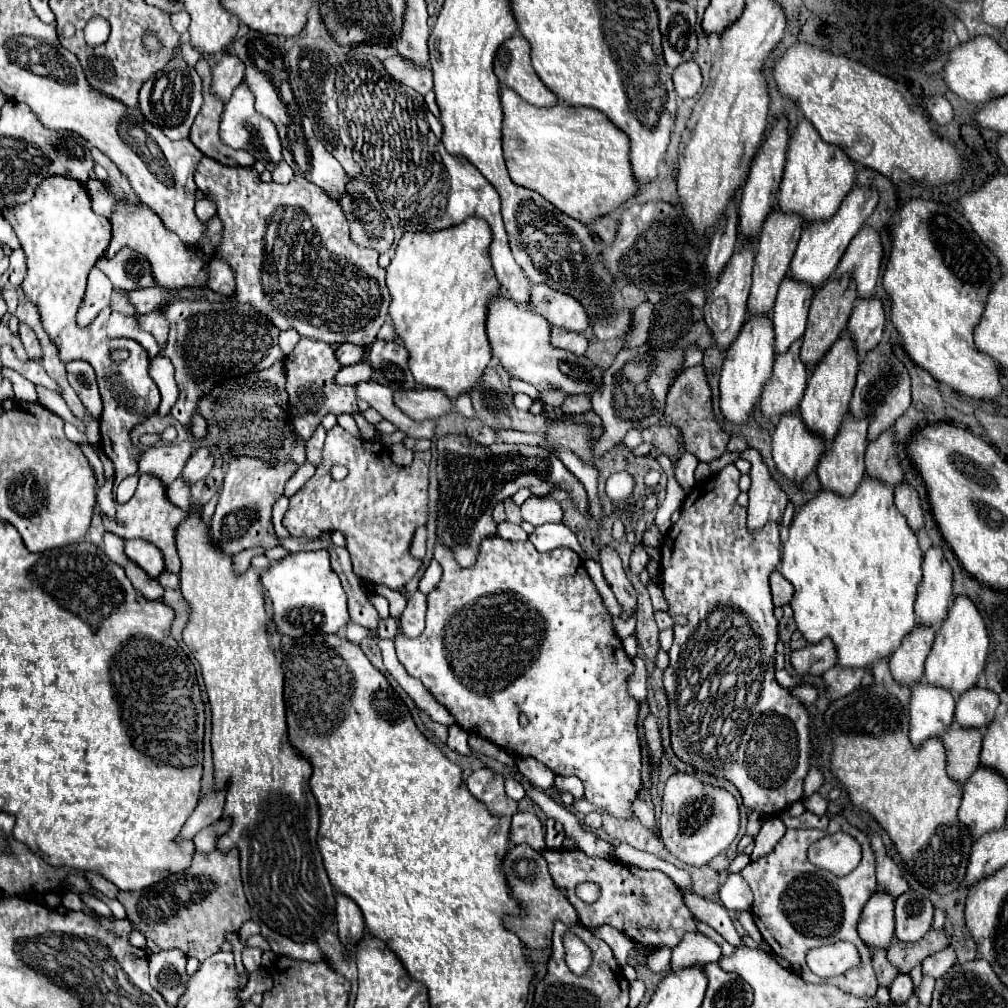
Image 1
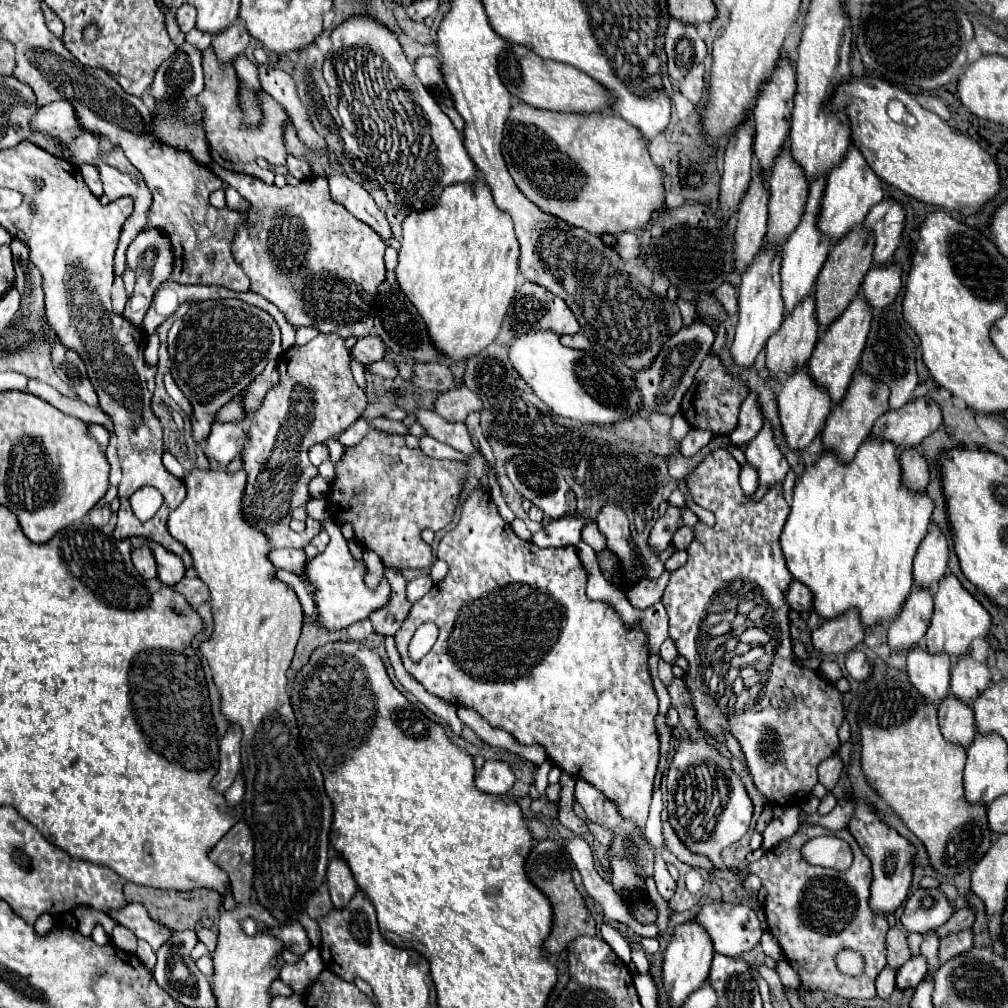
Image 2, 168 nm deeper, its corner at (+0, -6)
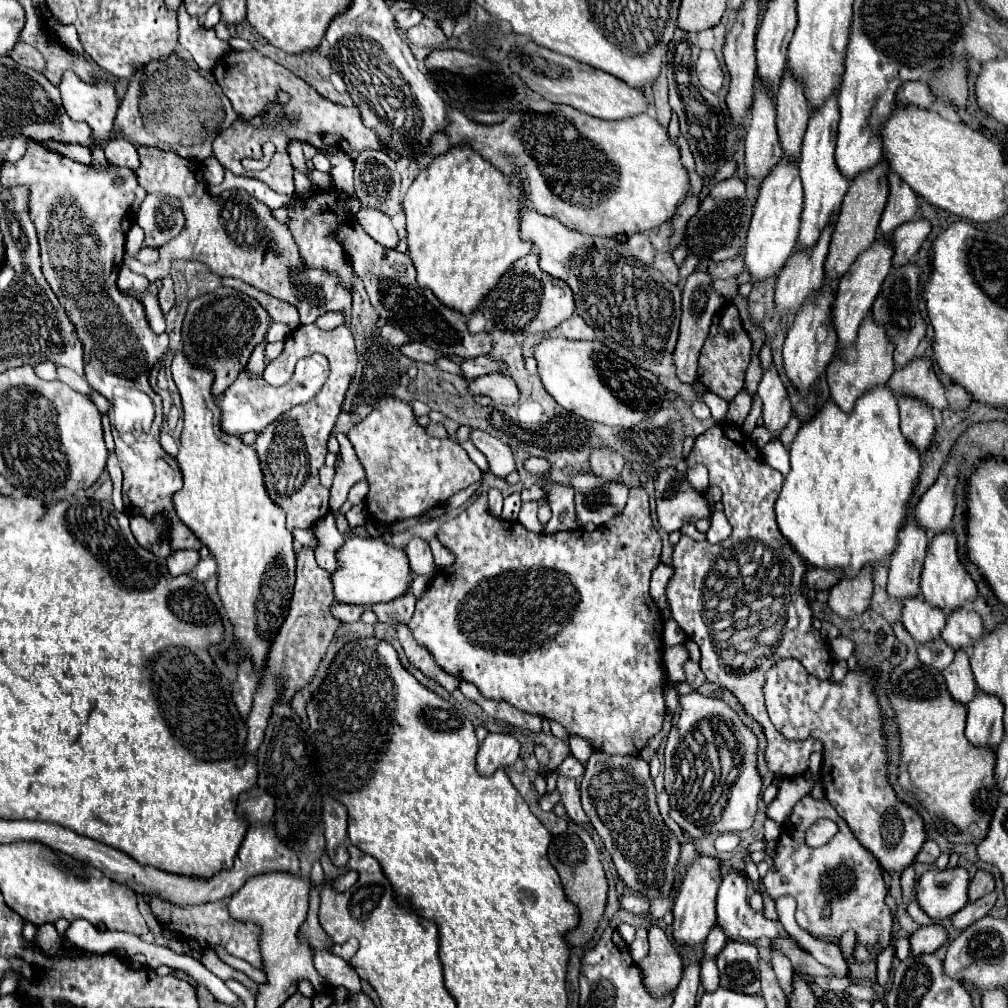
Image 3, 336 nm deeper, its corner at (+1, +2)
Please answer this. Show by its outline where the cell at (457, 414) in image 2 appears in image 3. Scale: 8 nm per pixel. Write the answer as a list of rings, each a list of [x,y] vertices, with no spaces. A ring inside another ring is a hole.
[[[489,374],[467,382],[467,392],[471,396],[489,396],[495,404],[515,404],[517,402],[517,386],[513,378],[503,374]]]

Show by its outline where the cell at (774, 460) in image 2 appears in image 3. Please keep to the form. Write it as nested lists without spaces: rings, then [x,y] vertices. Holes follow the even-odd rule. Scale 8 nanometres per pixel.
[[[771,368],[763,374],[757,394],[763,400],[763,414],[761,414],[763,424],[769,432],[773,432],[771,438],[777,440],[781,436],[781,432],[785,430],[785,426],[789,424],[791,404],[787,400],[785,386],[783,386],[779,374],[775,372],[775,368]]]

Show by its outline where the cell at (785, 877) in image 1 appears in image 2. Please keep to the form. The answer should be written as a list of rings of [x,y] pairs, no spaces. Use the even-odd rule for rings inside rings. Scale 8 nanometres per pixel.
[[[800,824],[798,832],[768,850],[758,862],[748,866],[750,874],[760,876],[768,890],[764,904],[770,932],[780,940],[782,950],[790,966],[800,974],[802,984],[810,990],[834,992],[850,1000],[870,1000],[876,996],[876,976],[886,964],[886,916],[874,914],[870,908],[870,884],[872,868],[870,860],[862,854],[848,830],[830,832],[848,844],[854,844],[854,864],[846,872],[820,868],[808,864],[800,850],[816,836],[828,834],[830,830],[820,824]],[[840,950],[854,950],[864,960],[860,976],[846,976],[836,968],[836,956]]]

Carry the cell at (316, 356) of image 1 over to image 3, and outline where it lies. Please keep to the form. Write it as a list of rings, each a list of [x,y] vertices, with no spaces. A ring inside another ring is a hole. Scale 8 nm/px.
[[[313,324],[299,326],[287,336],[281,356],[267,364],[263,380],[269,386],[283,386],[295,370],[297,360],[311,354],[323,354],[329,360],[329,380],[325,382],[315,400],[291,408],[273,424],[269,424],[255,440],[255,452],[261,460],[261,470],[265,476],[265,490],[269,492],[269,498],[285,512],[289,532],[297,528],[307,530],[329,512],[329,490],[325,490],[319,482],[319,468],[323,466],[327,454],[325,442],[333,434],[333,426],[337,422],[337,416],[341,414],[341,404],[345,400],[345,392],[349,390],[357,366],[357,350],[349,326],[341,324],[329,332],[319,330]]]

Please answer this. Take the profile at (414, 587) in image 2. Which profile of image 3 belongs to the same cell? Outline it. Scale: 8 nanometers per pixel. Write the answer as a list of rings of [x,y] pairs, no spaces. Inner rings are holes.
[[[413,538],[405,552],[407,552],[407,560],[411,564],[413,576],[431,576],[437,570],[437,564],[433,562],[431,548],[421,538]]]

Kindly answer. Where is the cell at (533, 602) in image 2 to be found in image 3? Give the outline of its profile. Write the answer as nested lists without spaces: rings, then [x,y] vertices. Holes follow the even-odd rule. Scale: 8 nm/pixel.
[[[645,488],[629,490],[629,500],[623,512],[617,518],[609,520],[609,524],[599,526],[599,530],[585,532],[579,528],[579,530],[557,532],[557,534],[543,534],[543,532],[535,534],[525,530],[519,522],[497,518],[495,514],[489,512],[487,492],[483,492],[477,496],[477,500],[471,506],[467,506],[467,510],[457,514],[453,520],[443,522],[437,532],[437,538],[445,548],[453,552],[455,562],[451,566],[437,570],[429,588],[417,600],[415,614],[407,624],[413,638],[429,650],[437,666],[459,680],[475,684],[479,692],[489,700],[503,700],[525,714],[559,722],[569,732],[569,736],[585,738],[597,752],[603,752],[607,756],[641,756],[647,742],[657,732],[661,732],[663,718],[665,718],[665,698],[663,698],[665,674],[661,668],[661,654],[659,654],[661,638],[663,638],[663,618],[657,604],[649,596],[649,578],[653,568],[659,564],[661,536],[653,528]]]

